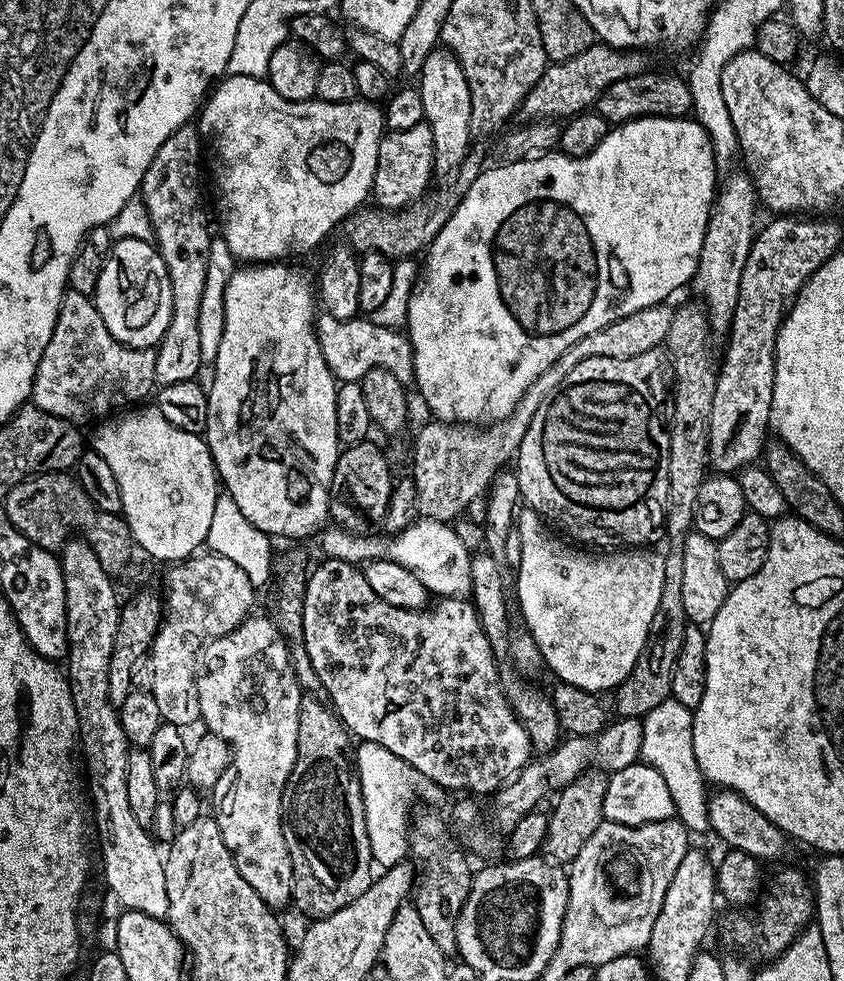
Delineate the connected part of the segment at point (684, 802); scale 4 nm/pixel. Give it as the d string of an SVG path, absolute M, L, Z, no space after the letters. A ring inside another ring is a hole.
M669 702L662 706L654 706L654 710L647 712L642 717L642 750L640 760L660 769L666 775L666 790L670 790L670 798L674 798L676 816L689 833L707 833L710 829L708 817L709 791L706 789L706 781L703 776L674 776L672 772L680 772L683 768L696 768L694 758L694 734L692 733L693 709L675 702ZM706 789L706 791L704 790Z

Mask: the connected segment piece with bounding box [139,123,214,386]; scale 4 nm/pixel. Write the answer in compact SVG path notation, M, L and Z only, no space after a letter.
M183 124L173 136L166 138L158 154L154 154L154 162L150 162L139 190L148 211L148 221L152 223L151 235L166 262L172 287L172 321L156 348L156 382L160 386L194 380L202 372L199 303L206 286L207 260L214 232L208 229L208 212L200 193L200 143L199 127Z

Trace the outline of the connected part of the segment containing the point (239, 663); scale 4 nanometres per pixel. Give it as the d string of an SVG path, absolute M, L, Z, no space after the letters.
M249 615L247 620L241 622L234 630L230 630L230 634L220 636L216 640L210 640L204 645L202 649L202 667L199 669L196 685L198 686L200 720L202 724L205 724L204 728L209 733L217 735L218 738L224 739L232 748L232 764L228 765L225 773L218 779L215 788L211 789L210 792L210 796L216 799L214 818L218 822L218 830L222 830L222 838L226 842L226 846L238 866L238 874L242 874L242 878L246 878L246 882L250 882L250 886L254 886L258 898L262 898L262 902L266 902L269 908L281 910L280 908L289 907L292 904L292 863L290 862L290 850L286 850L282 798L284 797L284 787L290 778L290 770L294 770L294 762L296 761L298 710L300 709L302 689L298 681L296 681L296 674L291 666L291 654L288 652L288 643L284 639L282 632L280 632L275 619L267 616L267 620L264 616L256 615Z

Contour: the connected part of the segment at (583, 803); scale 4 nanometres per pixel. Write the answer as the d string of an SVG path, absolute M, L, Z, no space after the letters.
M585 770L581 776L574 778L574 782L570 782L570 786L560 789L555 797L556 805L550 808L548 829L542 849L543 855L549 861L561 866L571 865L578 850L582 850L582 846L586 846L590 834L594 834L594 830L598 830L598 826L604 823L604 803L606 802L608 778L609 773L607 772Z

